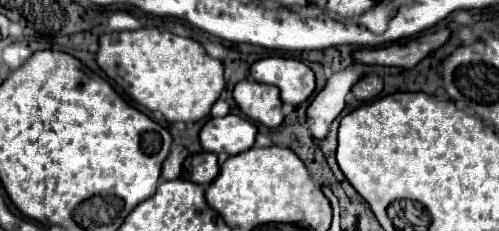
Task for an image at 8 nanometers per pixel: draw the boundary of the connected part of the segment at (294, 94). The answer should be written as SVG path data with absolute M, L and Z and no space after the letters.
M265 57L251 65L253 79L275 85L281 91L281 101L285 105L299 107L305 103L313 89L315 89L315 77L313 71L297 61L297 59L285 59L285 57Z

